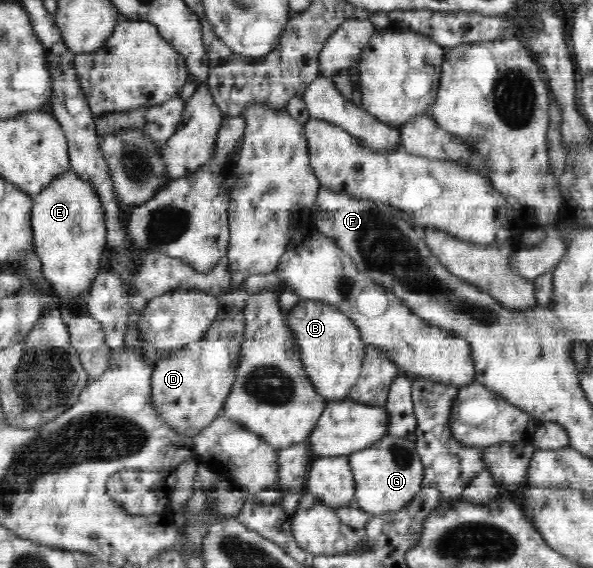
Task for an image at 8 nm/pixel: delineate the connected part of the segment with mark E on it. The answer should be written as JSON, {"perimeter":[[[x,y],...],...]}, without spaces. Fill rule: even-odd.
{"perimeter":[[[72,171],[62,172],[58,179],[54,179],[46,186],[33,201],[32,233],[35,245],[35,254],[41,261],[43,274],[42,283],[49,289],[53,299],[78,299],[76,293],[86,293],[92,288],[94,279],[98,277],[100,259],[107,246],[106,211],[103,202],[98,198],[94,186],[82,179]]]}

